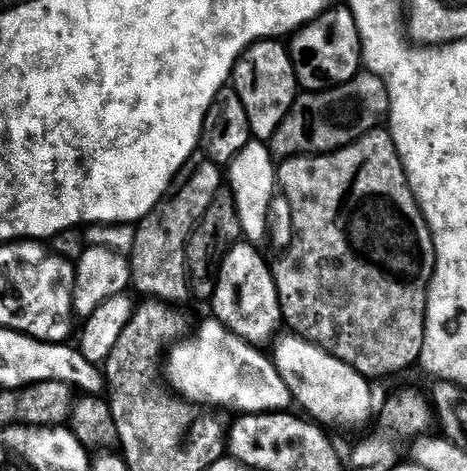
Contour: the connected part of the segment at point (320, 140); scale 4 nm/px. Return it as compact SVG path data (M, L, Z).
M359 72L355 78L349 79L337 88L322 88L315 94L299 93L292 104L291 115L311 114L318 118L318 123L310 130L310 138L314 142L302 142L296 148L298 154L331 154L341 146L352 144L366 134L379 129L389 119L390 97L386 82L380 76L369 72Z

